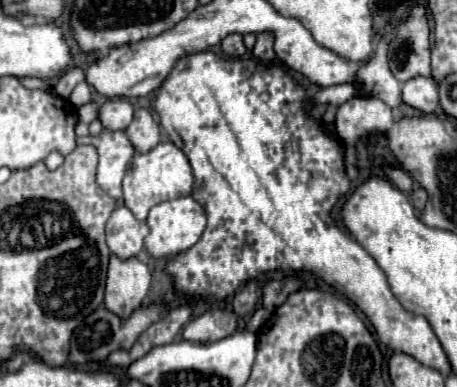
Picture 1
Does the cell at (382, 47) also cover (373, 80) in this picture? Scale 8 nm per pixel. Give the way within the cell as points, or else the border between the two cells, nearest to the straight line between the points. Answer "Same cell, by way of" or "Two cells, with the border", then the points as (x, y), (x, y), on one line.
Same cell, by way of (377, 66)

